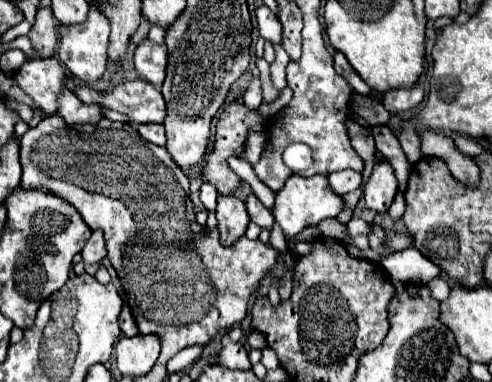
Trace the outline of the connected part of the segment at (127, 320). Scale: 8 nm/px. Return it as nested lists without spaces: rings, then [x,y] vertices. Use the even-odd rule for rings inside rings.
[[[126,305],[122,307],[118,321],[120,321],[120,329],[122,329],[122,335],[126,335],[126,337],[138,335],[138,325],[134,323],[134,317],[132,317],[132,311],[130,311],[130,307],[126,307]]]

